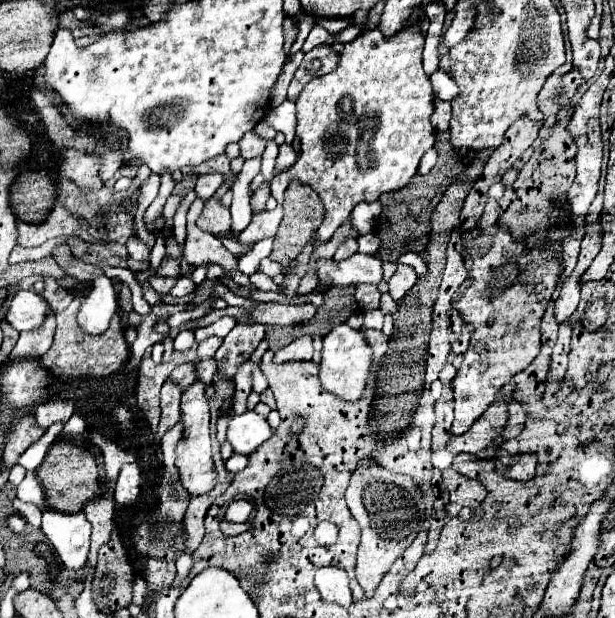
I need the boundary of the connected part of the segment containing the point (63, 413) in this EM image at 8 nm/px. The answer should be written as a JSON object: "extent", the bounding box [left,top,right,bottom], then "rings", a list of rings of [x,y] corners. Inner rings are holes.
{"extent":[34,397,74,429],"rings":[[[52,397],[46,403],[36,405],[34,409],[34,417],[38,425],[42,425],[44,429],[48,429],[56,421],[66,423],[72,417],[72,413],[74,413],[74,401],[60,399],[60,397]]]}

